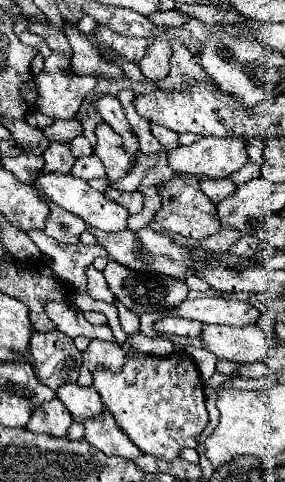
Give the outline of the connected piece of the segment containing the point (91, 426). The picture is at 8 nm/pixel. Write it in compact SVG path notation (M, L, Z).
M105 411L101 419L89 419L85 425L85 439L103 451L105 455L117 455L117 457L127 457L135 459L141 457L143 453L129 441L129 437L117 429L117 423L113 421L111 413Z

